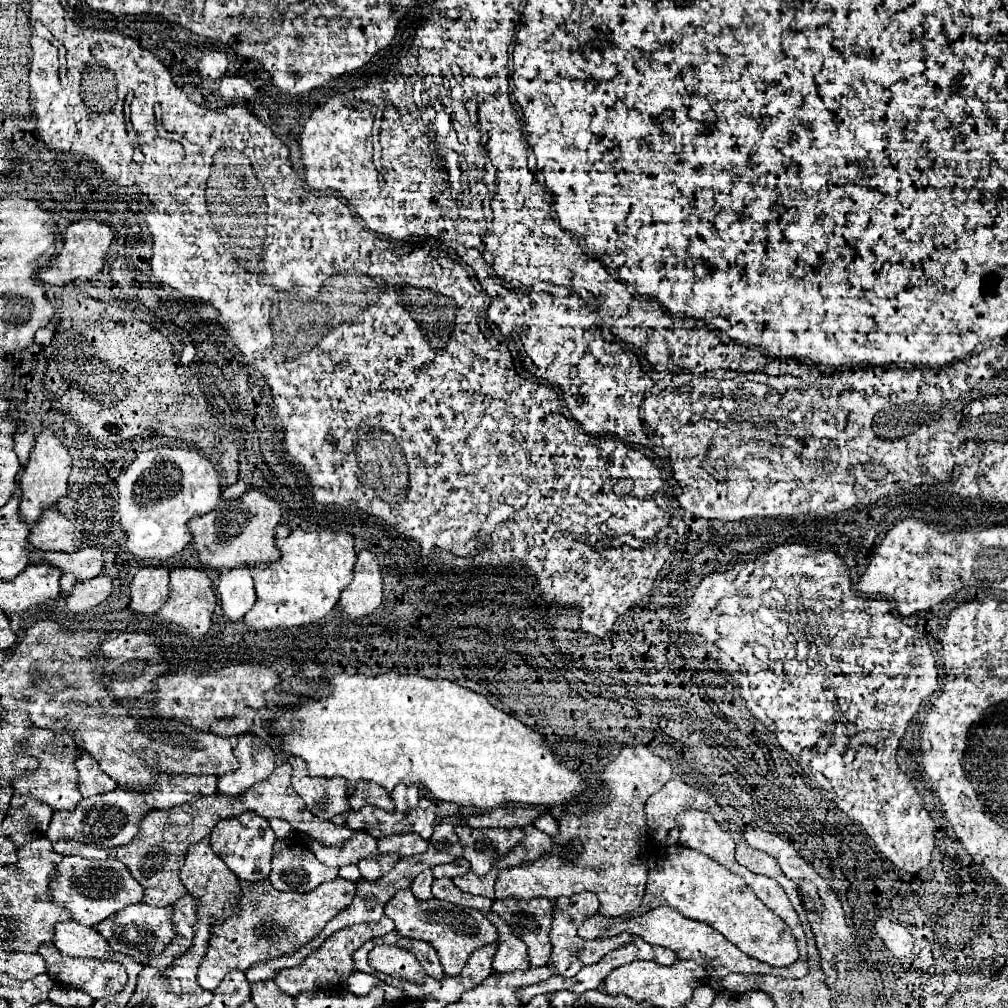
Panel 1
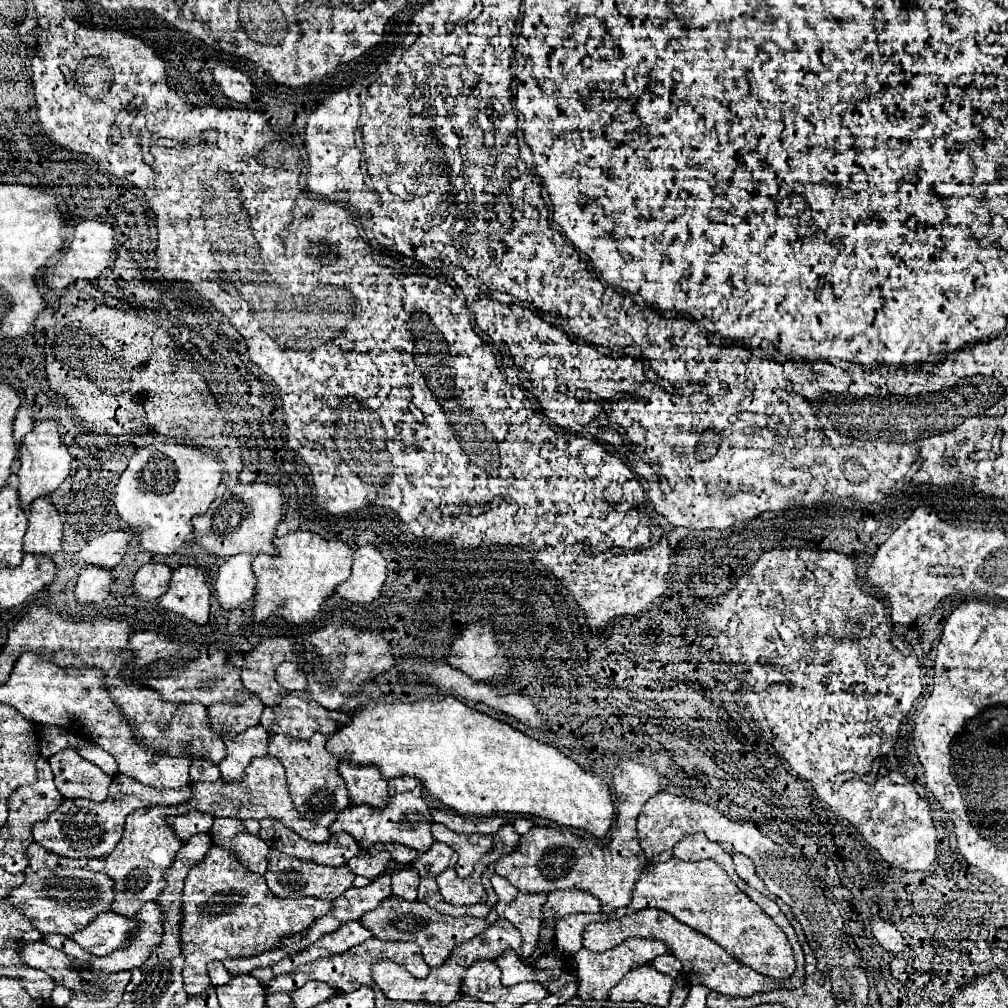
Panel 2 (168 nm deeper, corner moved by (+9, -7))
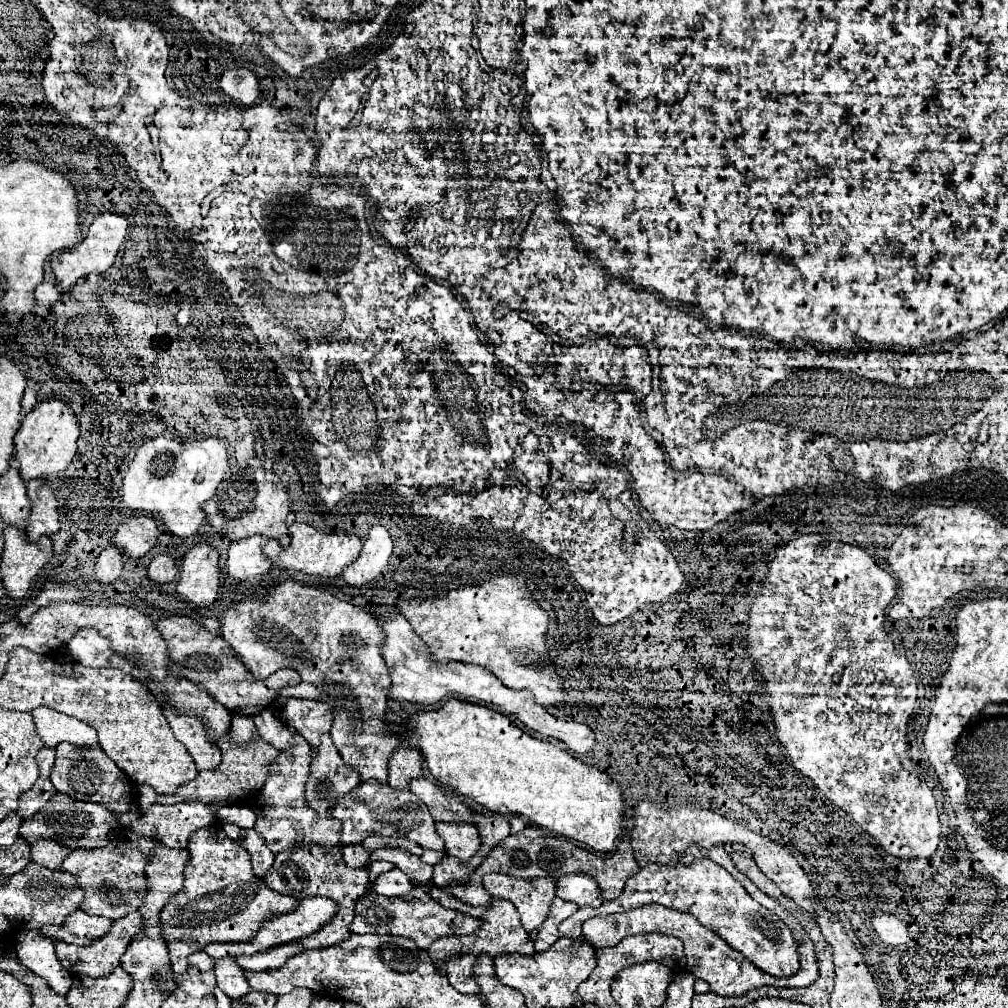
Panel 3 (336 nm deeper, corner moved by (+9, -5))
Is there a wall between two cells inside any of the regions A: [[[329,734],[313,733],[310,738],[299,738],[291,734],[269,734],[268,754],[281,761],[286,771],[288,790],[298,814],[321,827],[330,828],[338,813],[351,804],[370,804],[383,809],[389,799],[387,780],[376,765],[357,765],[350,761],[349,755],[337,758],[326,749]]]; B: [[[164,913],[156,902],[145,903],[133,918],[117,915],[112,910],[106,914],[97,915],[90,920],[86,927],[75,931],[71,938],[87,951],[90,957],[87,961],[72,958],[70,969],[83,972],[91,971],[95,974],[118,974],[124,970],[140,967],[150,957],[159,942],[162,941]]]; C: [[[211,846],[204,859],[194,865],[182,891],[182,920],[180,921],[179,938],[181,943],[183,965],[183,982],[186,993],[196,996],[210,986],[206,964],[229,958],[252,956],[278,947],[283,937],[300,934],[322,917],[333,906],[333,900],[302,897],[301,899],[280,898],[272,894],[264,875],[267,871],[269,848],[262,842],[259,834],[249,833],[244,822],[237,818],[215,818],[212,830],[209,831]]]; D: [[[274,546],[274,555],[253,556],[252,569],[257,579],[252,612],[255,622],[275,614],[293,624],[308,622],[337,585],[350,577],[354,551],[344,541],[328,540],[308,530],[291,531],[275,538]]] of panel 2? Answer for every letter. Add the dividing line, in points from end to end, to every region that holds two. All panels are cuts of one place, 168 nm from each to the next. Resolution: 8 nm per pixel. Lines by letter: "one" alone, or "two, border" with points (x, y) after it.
A: two, border (339, 758), (336, 768), (345, 784), (351, 803)
B: two, border (133, 918), (136, 924), (130, 930), (125, 947), (102, 956), (90, 956)
C: two, border (211, 842), (231, 850), (250, 871), (263, 876)
D: one

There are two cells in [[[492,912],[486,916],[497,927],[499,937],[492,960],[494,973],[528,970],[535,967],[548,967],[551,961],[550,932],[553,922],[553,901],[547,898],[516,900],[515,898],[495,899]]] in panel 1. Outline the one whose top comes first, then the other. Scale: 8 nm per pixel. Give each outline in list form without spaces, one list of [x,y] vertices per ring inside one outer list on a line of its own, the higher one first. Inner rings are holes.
[[[515,898],[495,899],[491,910],[507,923],[512,932],[527,946],[528,969],[548,967],[551,961],[550,932],[553,922],[553,901],[547,898],[531,898],[531,900],[516,900]]]
[[[494,912],[486,916],[497,927],[499,937],[497,948],[492,960],[494,973],[513,972],[513,970],[528,970],[527,946],[508,927],[507,923]]]

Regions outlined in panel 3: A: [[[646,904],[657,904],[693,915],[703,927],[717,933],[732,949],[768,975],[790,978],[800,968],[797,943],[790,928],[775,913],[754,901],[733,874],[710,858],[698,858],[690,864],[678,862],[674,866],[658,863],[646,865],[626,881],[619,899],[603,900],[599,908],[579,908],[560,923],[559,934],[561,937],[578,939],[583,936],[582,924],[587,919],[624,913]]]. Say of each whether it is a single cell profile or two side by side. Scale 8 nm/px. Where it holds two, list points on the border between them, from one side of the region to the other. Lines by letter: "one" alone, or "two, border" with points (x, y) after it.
A: one

